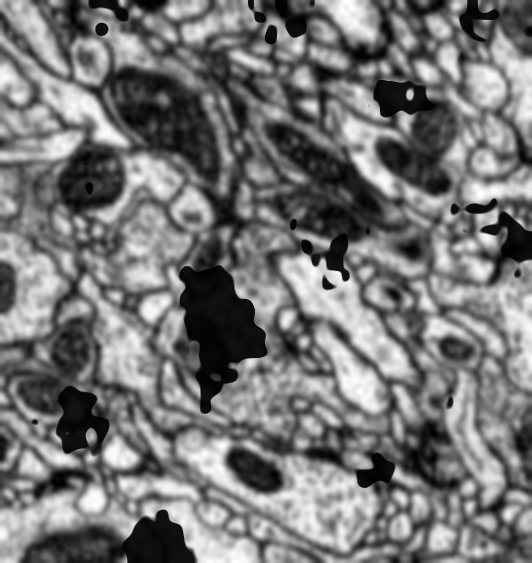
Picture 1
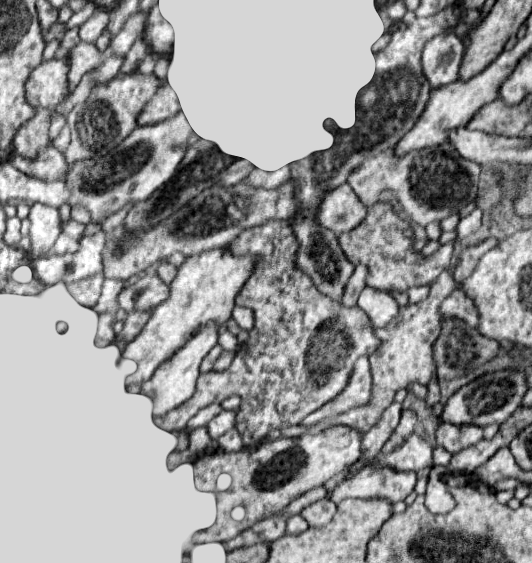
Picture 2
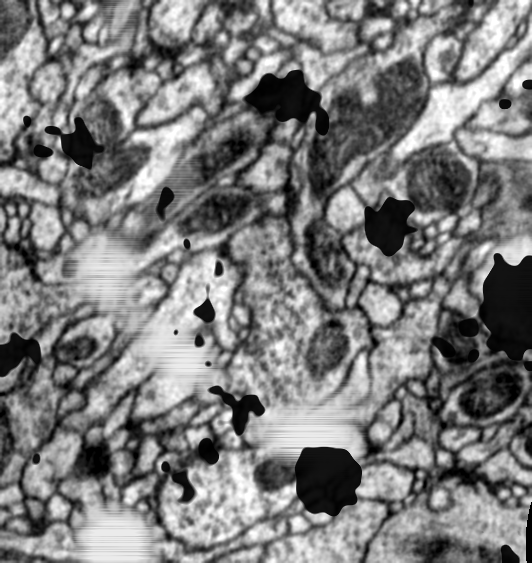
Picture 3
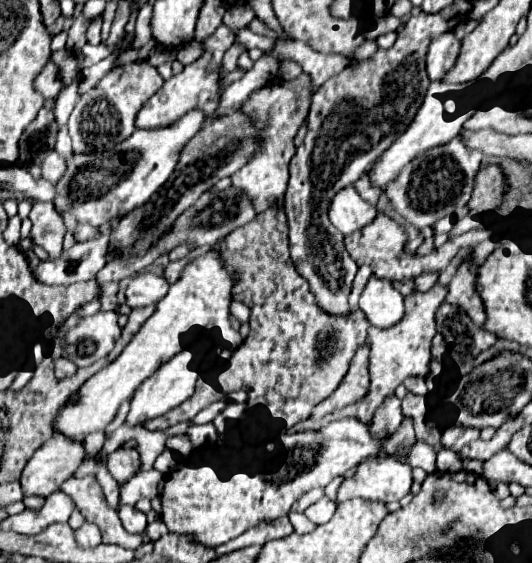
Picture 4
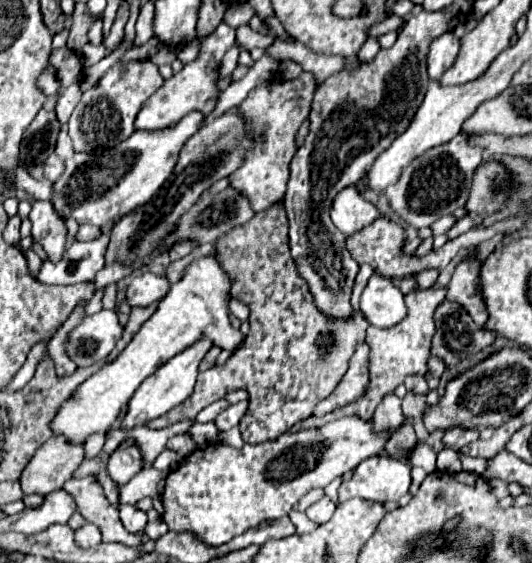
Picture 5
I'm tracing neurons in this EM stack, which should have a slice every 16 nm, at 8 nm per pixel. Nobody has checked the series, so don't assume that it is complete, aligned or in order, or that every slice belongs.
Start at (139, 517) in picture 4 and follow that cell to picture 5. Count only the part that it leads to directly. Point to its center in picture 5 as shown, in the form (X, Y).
(134, 521)

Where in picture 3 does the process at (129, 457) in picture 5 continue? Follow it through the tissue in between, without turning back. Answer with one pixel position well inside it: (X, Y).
(121, 463)

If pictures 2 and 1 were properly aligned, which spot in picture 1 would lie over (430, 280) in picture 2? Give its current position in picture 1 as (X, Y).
(101, 280)

